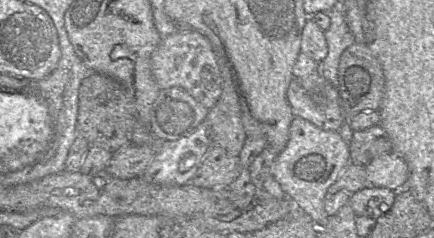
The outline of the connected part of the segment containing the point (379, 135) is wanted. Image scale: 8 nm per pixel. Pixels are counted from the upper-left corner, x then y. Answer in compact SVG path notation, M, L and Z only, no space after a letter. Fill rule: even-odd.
M380 125L355 131L349 150L351 163L361 166L366 166L376 157L393 151L388 135Z

